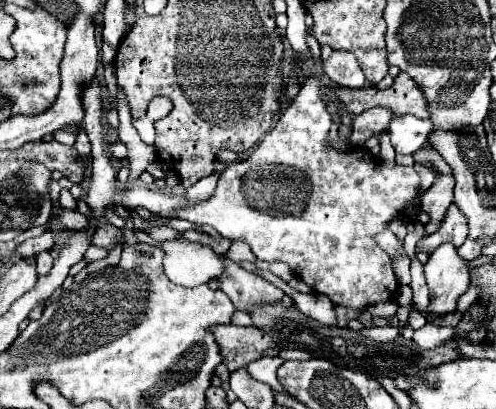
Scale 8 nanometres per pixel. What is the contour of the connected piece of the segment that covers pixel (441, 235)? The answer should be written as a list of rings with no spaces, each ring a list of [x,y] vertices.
[[[451,204],[445,212],[445,218],[439,224],[439,230],[431,236],[427,236],[425,240],[417,242],[417,250],[425,250],[425,252],[433,252],[437,246],[441,246],[443,242],[451,242],[461,246],[467,240],[469,228],[467,228],[467,220],[463,216],[463,212]]]

